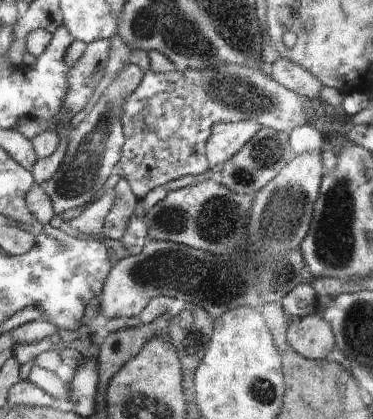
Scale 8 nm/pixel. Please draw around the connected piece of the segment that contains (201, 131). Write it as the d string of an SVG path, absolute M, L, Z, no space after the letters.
M222 63L214 71L212 69L193 70L175 69L168 73L156 73L154 70L143 72L141 82L128 92L122 100L119 109L119 120L125 139L122 155L113 167L114 173L124 178L131 187L133 194L142 199L150 190L164 186L168 181L174 181L184 175L200 176L209 168L206 157L206 142L209 140L210 129L218 122L239 122L256 120L261 126L267 126L278 132L290 134L295 128L303 127L311 122L307 111L316 120L328 115L326 105L319 100L308 100L303 96L289 91L279 85L269 74L268 68L249 68L232 63Z

